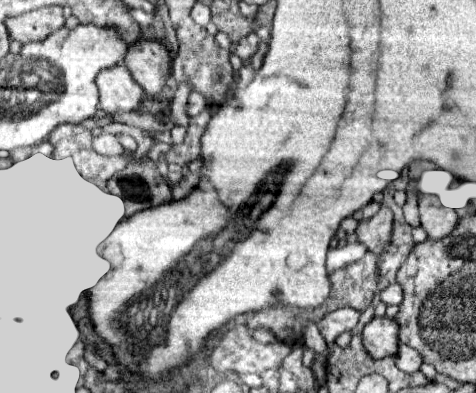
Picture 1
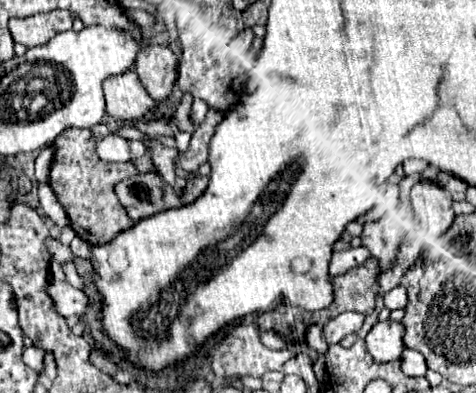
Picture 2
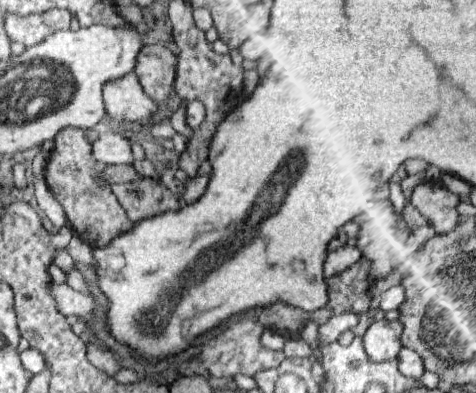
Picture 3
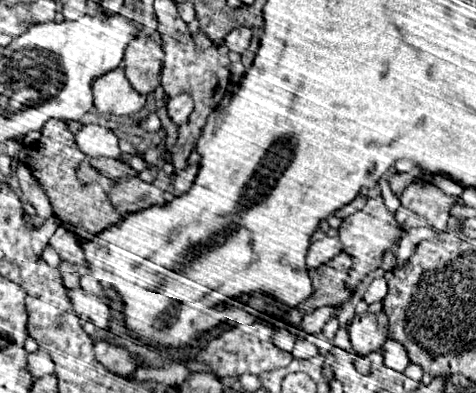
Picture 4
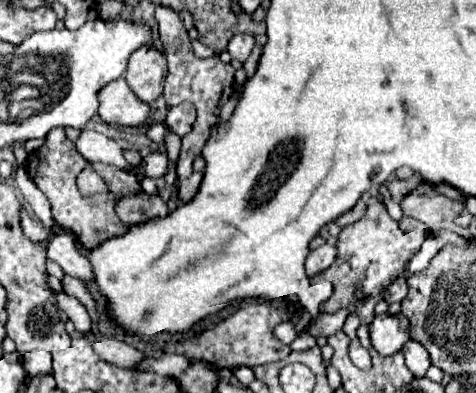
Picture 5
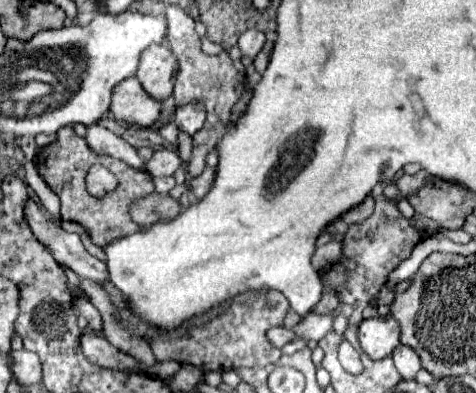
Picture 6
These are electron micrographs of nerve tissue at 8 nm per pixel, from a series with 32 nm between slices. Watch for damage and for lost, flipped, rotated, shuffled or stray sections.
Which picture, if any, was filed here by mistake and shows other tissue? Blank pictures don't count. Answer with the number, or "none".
none

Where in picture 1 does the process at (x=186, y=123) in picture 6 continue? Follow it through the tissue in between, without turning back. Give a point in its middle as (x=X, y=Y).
(x=196, y=103)

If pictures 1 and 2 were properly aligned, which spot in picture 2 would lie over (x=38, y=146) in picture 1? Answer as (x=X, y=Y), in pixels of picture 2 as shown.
(x=43, y=150)

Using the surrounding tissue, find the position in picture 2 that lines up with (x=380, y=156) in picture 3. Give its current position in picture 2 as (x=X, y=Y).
(x=377, y=156)

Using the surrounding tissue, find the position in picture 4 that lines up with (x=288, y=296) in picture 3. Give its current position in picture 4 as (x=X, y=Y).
(x=273, y=288)

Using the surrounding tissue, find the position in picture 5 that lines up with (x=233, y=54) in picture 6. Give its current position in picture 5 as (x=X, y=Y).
(x=223, y=58)

